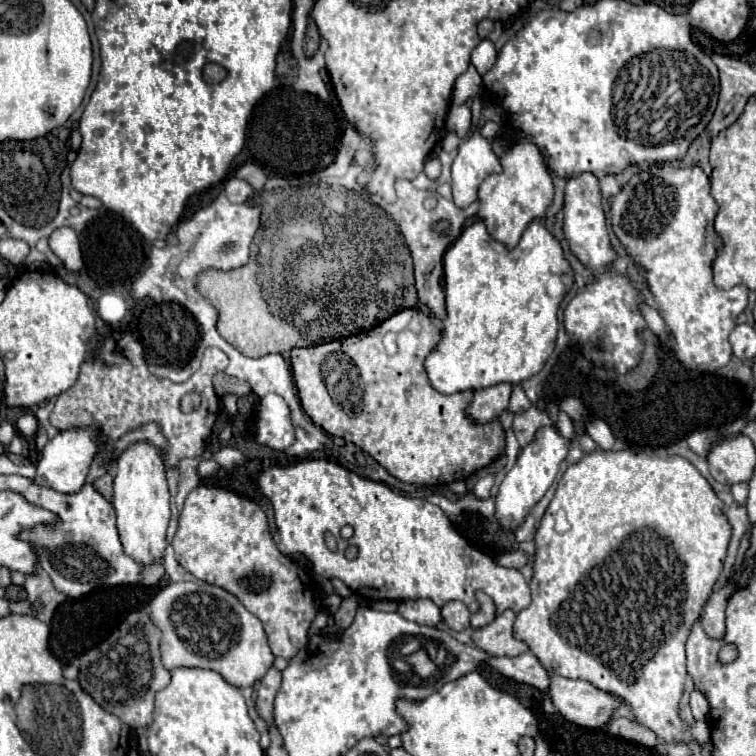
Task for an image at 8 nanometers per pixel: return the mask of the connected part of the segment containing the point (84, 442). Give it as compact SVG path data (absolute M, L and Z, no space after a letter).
M73 428L69 432L61 432L55 438L51 438L43 450L43 456L37 464L37 474L35 474L35 484L53 488L63 494L73 494L79 492L81 486L85 484L89 464L97 456L97 444L95 444L95 428Z

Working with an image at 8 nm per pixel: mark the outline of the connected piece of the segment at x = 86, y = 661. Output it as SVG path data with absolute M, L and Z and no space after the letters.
M131 612L117 632L103 640L97 648L85 652L79 662L79 682L97 704L119 716L131 728L149 726L153 718L155 694L169 682L169 672L161 664L159 632L145 612Z

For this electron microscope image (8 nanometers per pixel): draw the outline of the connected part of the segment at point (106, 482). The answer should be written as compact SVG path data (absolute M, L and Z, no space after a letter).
M101 476L101 478L93 484L93 488L95 488L101 496L105 496L107 500L111 500L111 494L113 494L113 478L111 478L111 476Z

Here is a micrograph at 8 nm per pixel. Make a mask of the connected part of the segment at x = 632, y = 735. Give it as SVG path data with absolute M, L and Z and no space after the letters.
M617 718L609 724L609 732L613 736L621 736L625 740L633 740L637 744L643 744L643 746L657 746L659 740L657 736L653 736L653 732L649 732L649 728L641 728L641 724L629 720L629 718Z

